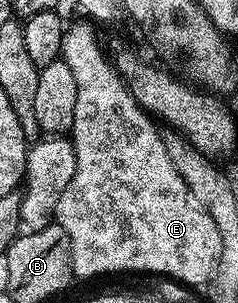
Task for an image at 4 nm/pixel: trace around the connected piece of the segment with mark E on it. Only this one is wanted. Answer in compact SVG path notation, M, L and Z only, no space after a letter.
M86 20L79 21L76 25L68 24L63 31L63 51L61 59L73 71L73 80L77 82L77 108L73 111L73 127L69 134L69 140L75 152L75 170L73 179L69 179L69 187L61 191L61 199L57 203L55 221L69 235L71 244L71 271L76 278L79 277L99 277L102 273L164 273L167 277L176 277L179 281L184 281L187 285L206 286L211 278L215 276L215 268L221 255L221 237L217 235L217 227L213 224L213 219L193 199L189 187L185 187L185 179L177 175L177 167L173 167L173 162L169 160L169 154L165 151L163 134L157 128L156 122L152 120L146 109L133 99L133 95L127 90L127 85L123 81L123 76L116 71L114 64L103 54L103 45L99 42L99 37L95 34L96 26Z

